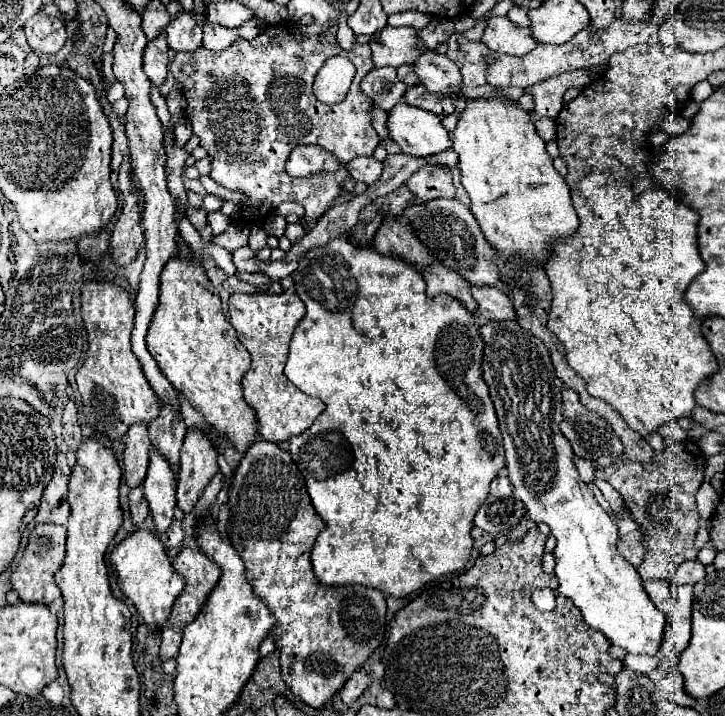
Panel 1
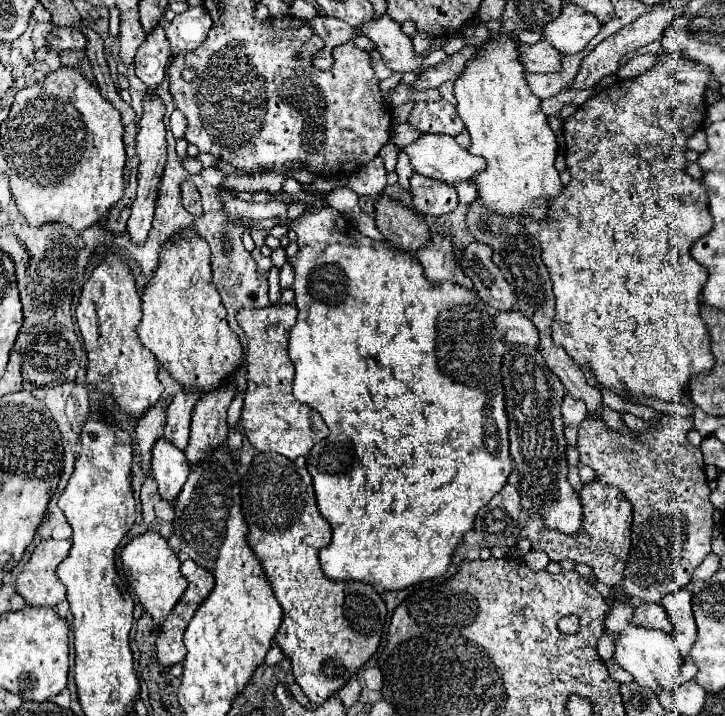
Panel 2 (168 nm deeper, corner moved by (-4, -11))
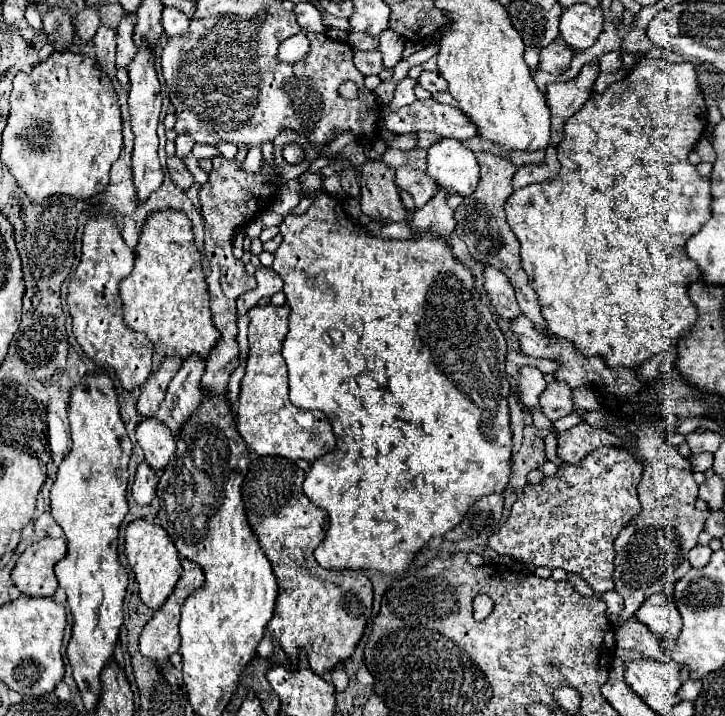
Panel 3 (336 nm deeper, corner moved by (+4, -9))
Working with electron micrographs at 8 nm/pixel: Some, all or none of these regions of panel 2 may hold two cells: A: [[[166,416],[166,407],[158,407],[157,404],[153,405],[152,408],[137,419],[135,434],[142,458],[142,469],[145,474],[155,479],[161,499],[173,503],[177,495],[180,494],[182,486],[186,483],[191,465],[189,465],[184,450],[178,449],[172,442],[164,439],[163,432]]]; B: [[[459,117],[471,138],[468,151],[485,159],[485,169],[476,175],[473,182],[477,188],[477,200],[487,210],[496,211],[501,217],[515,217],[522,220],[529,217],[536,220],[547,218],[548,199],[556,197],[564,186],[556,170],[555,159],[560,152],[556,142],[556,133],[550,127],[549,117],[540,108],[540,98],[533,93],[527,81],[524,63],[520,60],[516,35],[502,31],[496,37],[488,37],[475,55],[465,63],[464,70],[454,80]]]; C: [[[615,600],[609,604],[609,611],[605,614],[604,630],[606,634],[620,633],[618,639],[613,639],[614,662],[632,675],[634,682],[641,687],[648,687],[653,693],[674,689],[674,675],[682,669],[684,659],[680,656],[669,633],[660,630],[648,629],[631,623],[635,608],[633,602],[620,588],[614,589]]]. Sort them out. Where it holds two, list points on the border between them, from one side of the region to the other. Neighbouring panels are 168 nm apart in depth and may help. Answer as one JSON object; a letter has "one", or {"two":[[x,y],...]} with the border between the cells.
{"A":{"two":[[163,436],[151,447],[150,474]]},"B":"one","C":"one"}

